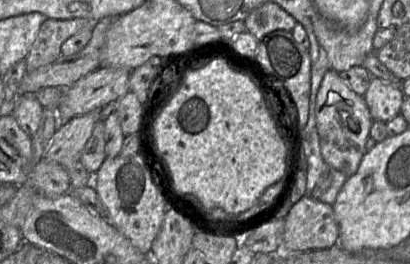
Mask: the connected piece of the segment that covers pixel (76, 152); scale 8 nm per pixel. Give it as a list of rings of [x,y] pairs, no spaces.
[[[97,110],[61,122],[45,152],[45,160],[57,162],[64,167],[80,161],[84,146],[99,119],[100,110]]]

